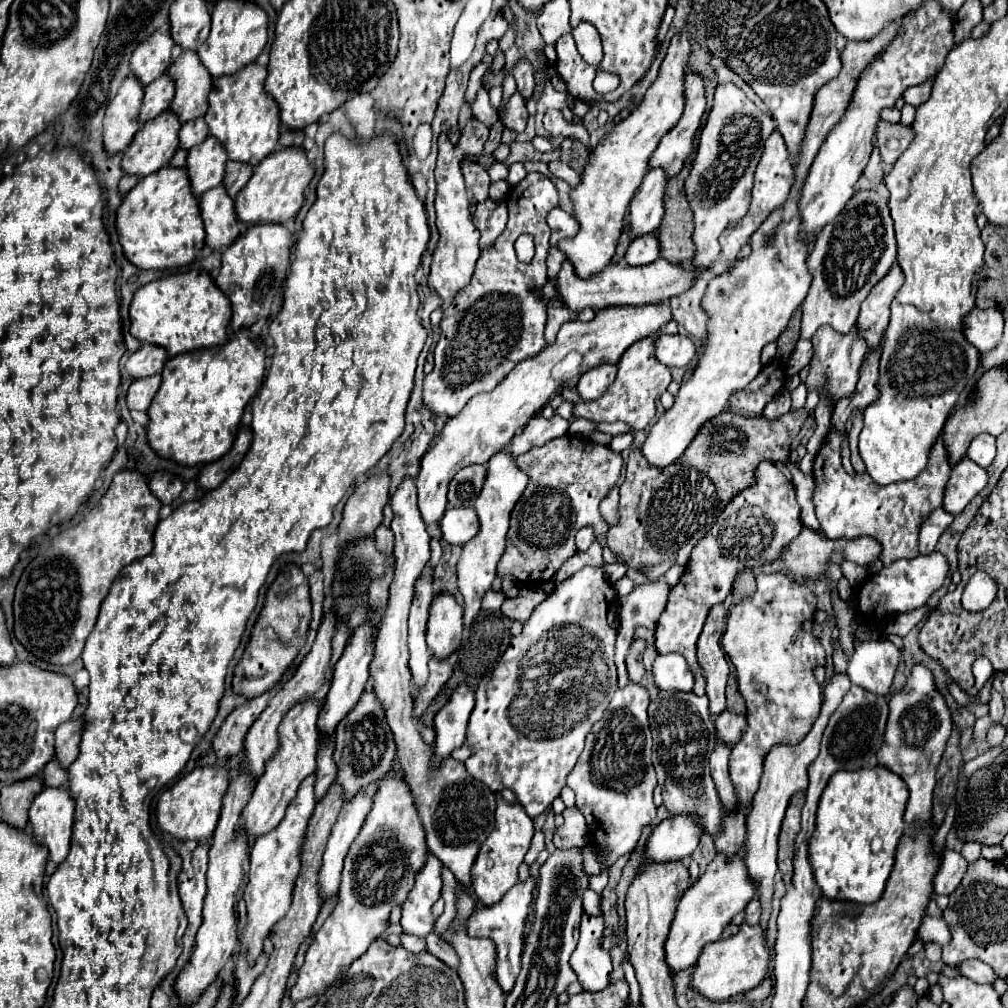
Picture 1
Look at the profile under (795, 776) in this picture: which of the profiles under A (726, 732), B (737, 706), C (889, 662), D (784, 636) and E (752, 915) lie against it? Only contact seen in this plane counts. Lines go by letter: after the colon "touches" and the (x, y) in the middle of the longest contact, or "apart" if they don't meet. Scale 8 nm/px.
A: apart
B: apart
C: touches (848, 678)
D: touches (786, 743)
E: touches (761, 908)

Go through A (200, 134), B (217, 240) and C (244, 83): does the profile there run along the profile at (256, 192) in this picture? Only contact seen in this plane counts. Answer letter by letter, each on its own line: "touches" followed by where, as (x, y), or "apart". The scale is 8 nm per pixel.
A: apart
B: touches (235, 210)
C: touches (266, 156)

